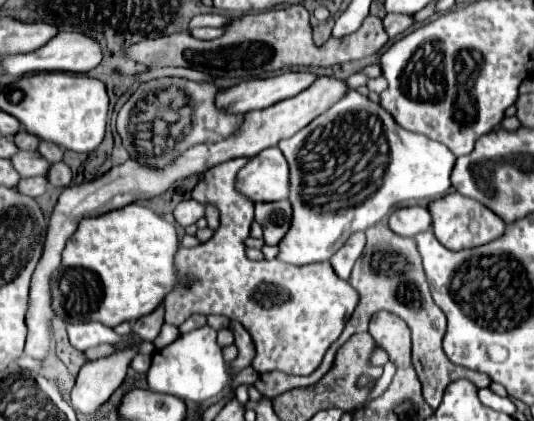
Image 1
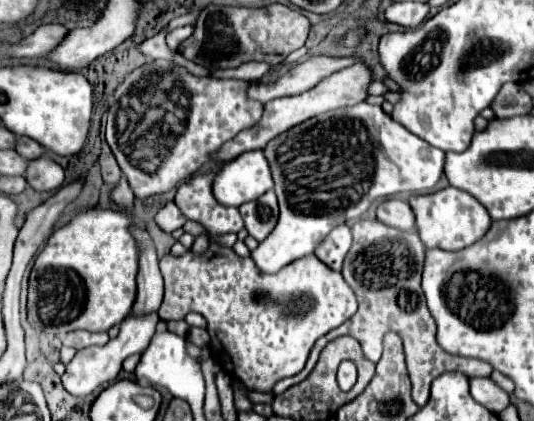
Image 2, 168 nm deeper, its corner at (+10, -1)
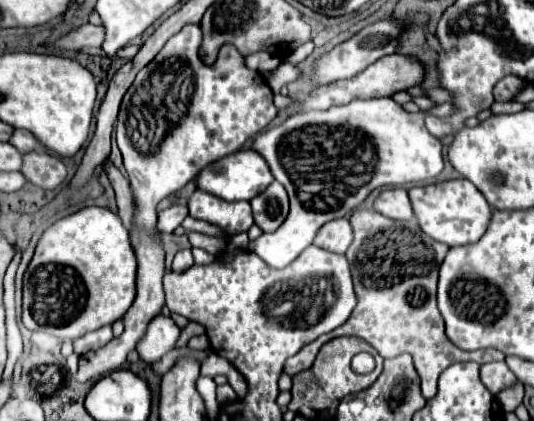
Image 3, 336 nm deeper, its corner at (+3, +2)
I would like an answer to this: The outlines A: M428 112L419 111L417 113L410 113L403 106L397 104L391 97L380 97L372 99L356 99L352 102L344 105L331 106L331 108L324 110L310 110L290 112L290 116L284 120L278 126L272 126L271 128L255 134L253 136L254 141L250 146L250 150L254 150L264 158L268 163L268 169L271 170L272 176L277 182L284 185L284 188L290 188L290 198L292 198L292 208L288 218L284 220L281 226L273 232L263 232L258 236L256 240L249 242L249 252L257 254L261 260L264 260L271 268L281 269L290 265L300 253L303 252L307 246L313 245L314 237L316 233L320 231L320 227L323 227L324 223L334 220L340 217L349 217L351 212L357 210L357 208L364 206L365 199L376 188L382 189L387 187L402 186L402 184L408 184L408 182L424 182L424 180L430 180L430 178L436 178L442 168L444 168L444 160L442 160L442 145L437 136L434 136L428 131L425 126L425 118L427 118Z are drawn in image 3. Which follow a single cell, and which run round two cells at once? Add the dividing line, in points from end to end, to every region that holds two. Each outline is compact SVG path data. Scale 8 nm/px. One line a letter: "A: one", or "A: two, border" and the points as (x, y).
A: one

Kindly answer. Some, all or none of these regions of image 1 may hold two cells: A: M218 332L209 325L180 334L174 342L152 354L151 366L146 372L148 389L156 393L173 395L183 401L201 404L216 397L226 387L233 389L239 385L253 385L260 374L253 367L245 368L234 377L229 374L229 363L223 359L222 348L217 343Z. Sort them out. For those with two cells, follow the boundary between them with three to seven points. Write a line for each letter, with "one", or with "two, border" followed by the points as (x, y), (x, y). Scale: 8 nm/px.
A: one

